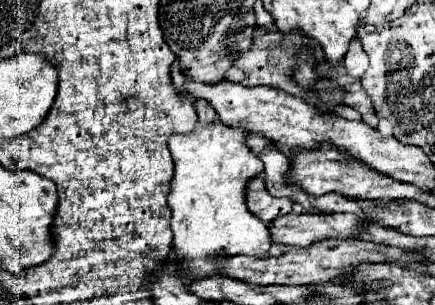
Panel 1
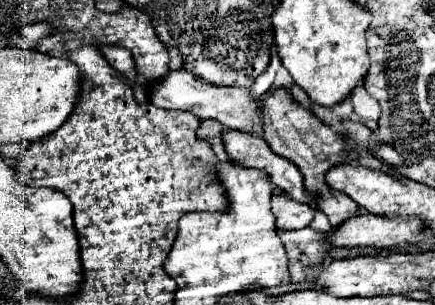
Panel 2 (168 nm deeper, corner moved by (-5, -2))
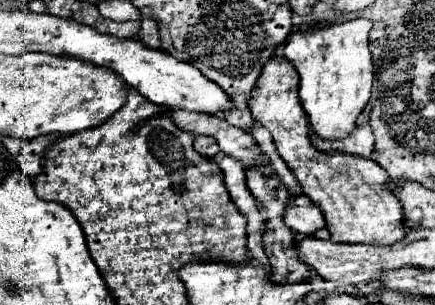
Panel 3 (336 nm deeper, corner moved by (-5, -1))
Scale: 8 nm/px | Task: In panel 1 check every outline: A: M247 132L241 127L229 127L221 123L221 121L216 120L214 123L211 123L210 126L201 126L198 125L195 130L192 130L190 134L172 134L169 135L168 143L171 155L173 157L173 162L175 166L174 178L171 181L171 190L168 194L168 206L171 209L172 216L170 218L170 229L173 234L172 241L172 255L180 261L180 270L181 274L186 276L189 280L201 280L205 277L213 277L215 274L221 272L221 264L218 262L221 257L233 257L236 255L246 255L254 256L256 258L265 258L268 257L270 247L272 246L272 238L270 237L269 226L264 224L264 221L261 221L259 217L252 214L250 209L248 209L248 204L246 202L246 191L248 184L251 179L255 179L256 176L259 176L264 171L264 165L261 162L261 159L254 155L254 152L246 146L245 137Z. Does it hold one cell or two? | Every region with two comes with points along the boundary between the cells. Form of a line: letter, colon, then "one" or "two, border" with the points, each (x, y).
A: one

